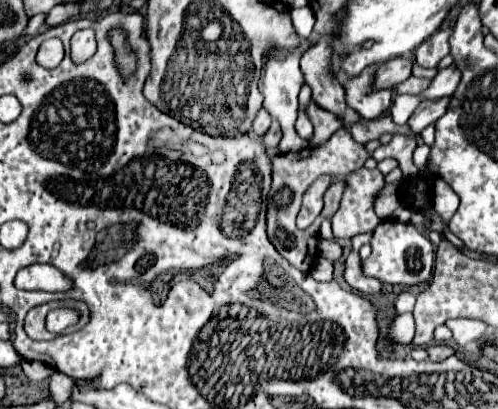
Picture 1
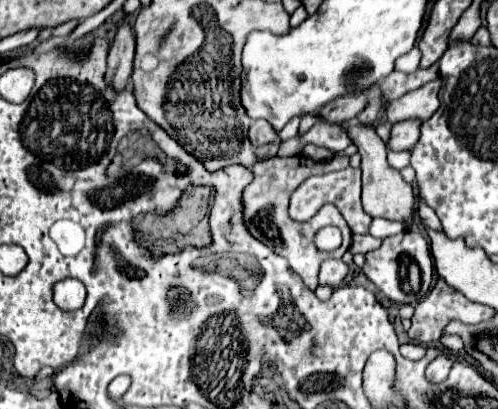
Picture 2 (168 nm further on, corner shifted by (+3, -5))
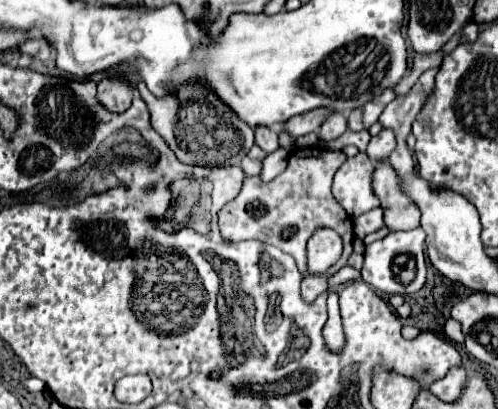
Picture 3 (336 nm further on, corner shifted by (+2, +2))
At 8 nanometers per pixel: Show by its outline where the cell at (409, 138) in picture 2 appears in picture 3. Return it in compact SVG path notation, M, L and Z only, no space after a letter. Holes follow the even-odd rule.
M383 129L379 135L371 137L367 155L371 161L379 161L379 159L387 159L393 149L395 149L395 133L391 133L391 129Z

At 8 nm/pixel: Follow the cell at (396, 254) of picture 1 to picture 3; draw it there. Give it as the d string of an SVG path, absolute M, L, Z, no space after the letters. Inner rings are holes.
M423 229L411 231L391 231L385 239L379 239L365 249L365 261L361 269L361 277L371 287L389 293L389 295L411 295L417 293L425 285L425 249L423 249L425 233Z

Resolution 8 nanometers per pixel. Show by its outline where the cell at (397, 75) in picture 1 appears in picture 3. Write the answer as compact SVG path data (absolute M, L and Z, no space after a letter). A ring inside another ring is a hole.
M313 109L311 113L301 113L291 117L283 127L289 131L291 137L301 137L311 131L319 131L325 119L327 119L327 109Z

